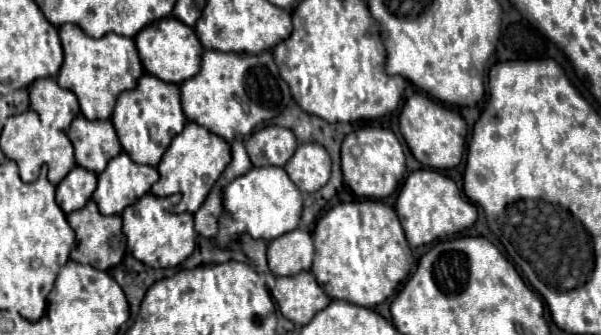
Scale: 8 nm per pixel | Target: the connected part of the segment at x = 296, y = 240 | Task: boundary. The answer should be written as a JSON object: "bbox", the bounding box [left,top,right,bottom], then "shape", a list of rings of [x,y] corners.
{"bbox":[268,230,314,276],"shape":[[[292,230],[268,244],[268,268],[274,276],[296,276],[310,270],[314,260],[314,240],[308,232]]]}

